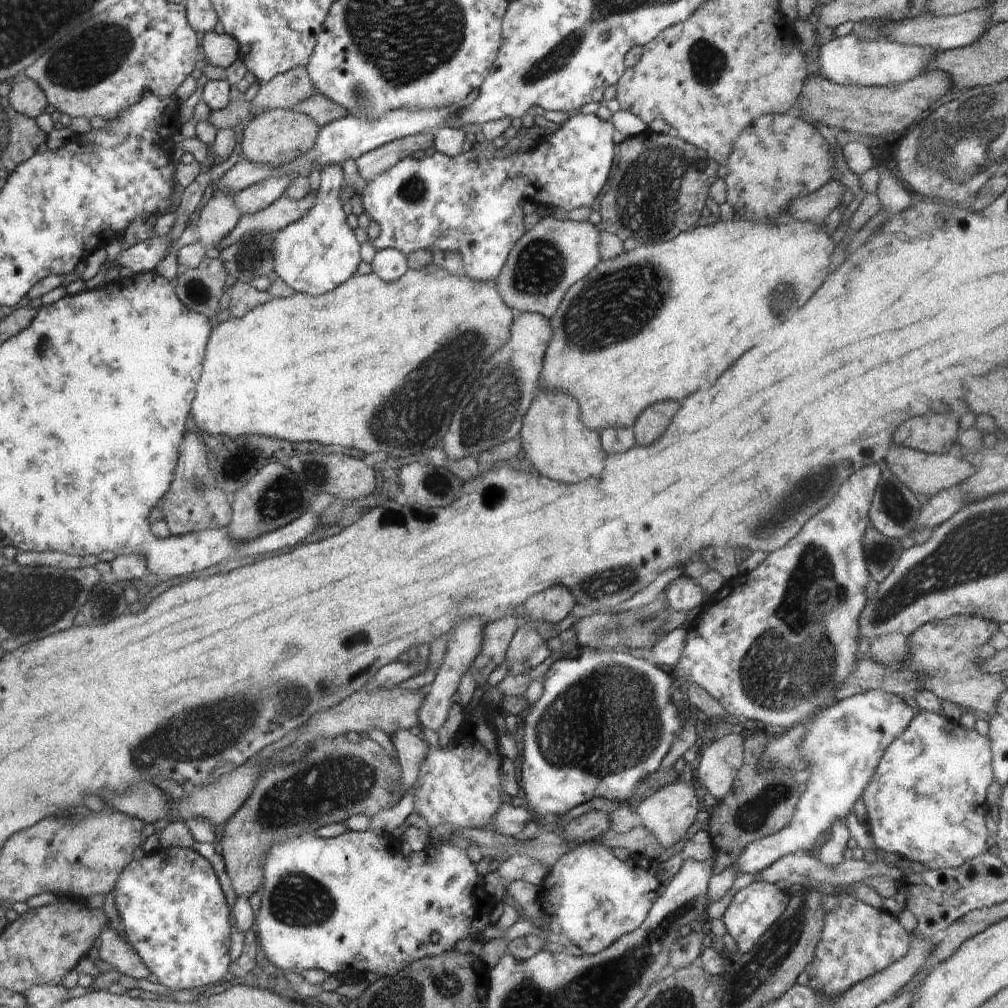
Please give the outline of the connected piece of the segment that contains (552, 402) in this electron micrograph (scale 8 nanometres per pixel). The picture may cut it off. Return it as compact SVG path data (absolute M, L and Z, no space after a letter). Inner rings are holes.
M540 390L524 416L518 438L526 451L527 465L558 482L585 482L604 470L606 456L598 431L587 428L578 418L578 402L558 391Z

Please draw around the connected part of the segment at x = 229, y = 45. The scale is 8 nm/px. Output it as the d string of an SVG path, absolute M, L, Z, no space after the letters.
M209 31L202 40L203 58L212 66L227 69L238 56L236 38Z

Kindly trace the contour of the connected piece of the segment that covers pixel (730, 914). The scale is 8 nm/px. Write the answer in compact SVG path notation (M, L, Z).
M754 881L740 891L736 891L732 902L729 903L722 917L727 934L730 934L738 946L740 954L748 952L760 936L778 921L791 900L787 891L780 890L776 885L761 881Z

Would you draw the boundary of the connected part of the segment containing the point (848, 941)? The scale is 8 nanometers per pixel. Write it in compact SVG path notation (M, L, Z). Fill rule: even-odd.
M840 892L838 896L838 908L822 916L822 932L814 958L805 971L808 974L808 988L826 998L840 996L874 972L889 968L894 960L905 958L912 942L912 934L904 930L900 917L867 906L848 892Z

